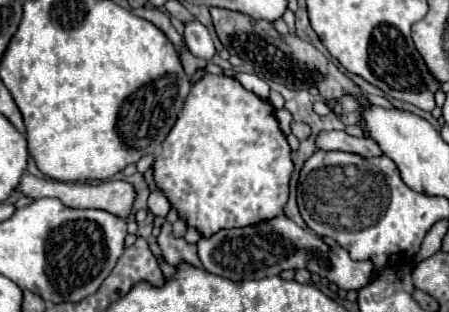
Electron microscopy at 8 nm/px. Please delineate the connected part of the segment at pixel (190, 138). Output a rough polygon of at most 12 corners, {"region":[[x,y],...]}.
{"region":[[204,74],[154,180],[202,236],[282,212],[268,100]]}

